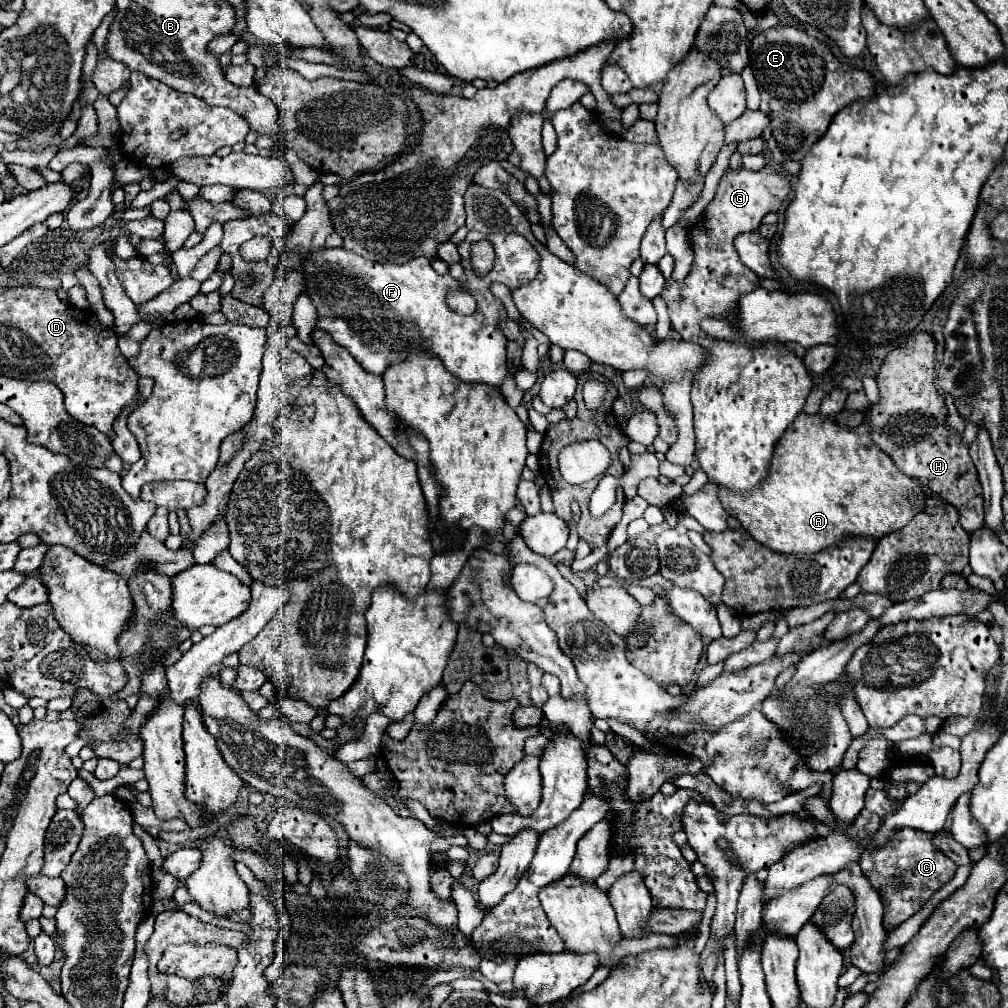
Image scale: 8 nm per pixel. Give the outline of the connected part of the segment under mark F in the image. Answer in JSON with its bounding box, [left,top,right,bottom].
[302,231,540,387]

